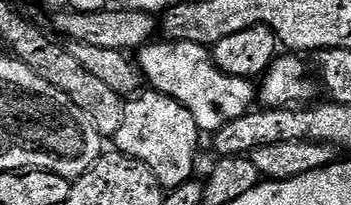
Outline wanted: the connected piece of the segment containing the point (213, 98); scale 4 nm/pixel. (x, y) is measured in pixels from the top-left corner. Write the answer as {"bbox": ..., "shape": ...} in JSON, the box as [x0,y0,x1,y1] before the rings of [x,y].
{"bbox":[139,41,254,131],"shape":[[[154,41],[140,51],[139,65],[144,77],[148,85],[149,82],[153,85],[150,87],[156,93],[171,96],[176,102],[183,104],[183,108],[187,108],[187,112],[195,116],[195,124],[201,131],[222,130],[227,124],[231,124],[231,120],[239,120],[239,116],[248,114],[254,109],[254,83],[248,78],[236,78],[224,74],[213,63],[213,55],[206,47],[190,42],[160,41]]]}

